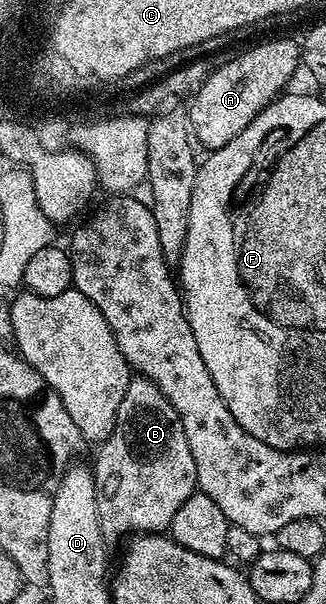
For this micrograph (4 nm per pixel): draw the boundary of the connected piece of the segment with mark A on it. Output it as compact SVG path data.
M278 35L270 39L274 41L259 40L243 48L246 49L243 53L236 54L219 69L218 66L211 68L206 74L204 83L188 101L188 120L199 146L202 144L206 151L224 147L236 139L236 135L240 135L240 131L244 131L252 119L256 119L265 105L269 105L287 88L285 85L293 79L294 72L300 69L302 50L297 40L293 41L286 36L290 35Z

